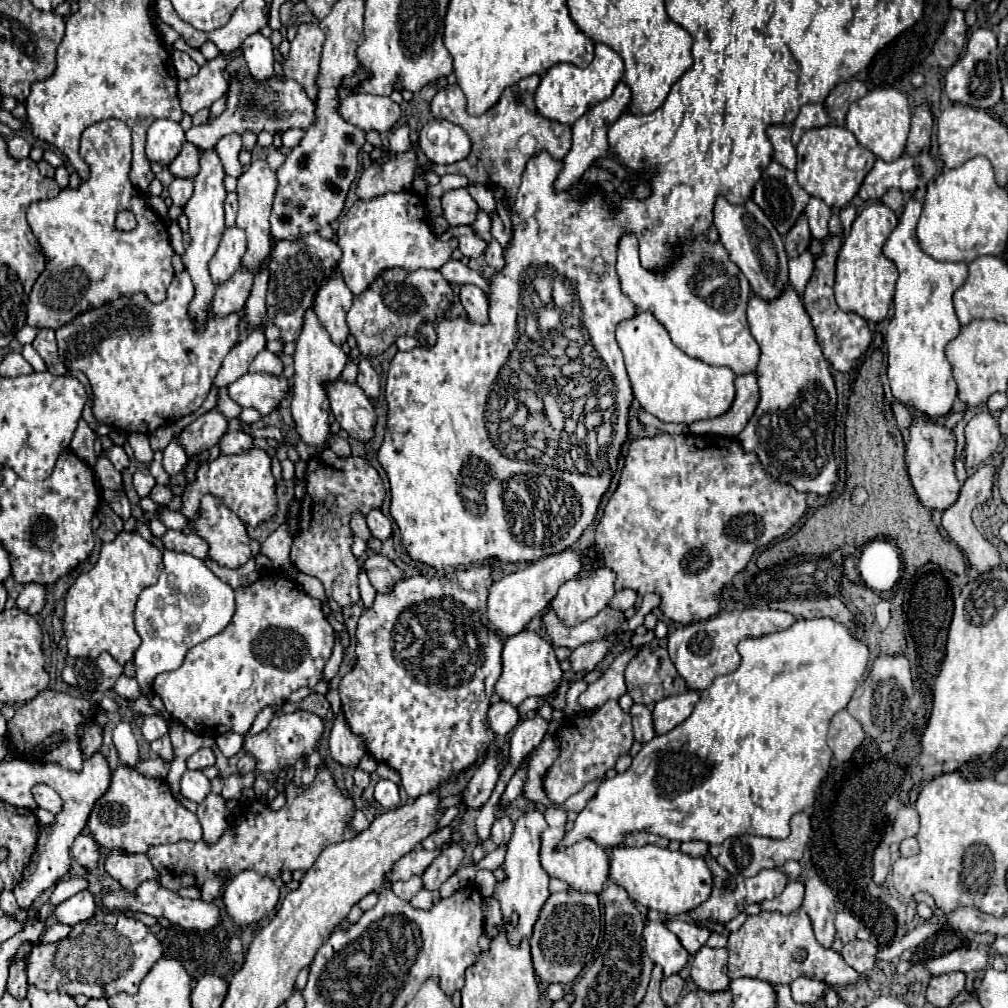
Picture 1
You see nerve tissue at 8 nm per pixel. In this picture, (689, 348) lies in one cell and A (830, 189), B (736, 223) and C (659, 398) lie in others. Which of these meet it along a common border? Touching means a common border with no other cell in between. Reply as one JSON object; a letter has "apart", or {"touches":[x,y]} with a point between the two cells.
{"A":"apart","B":{"touches":[736,265]},"C":{"touches":[682,349]}}

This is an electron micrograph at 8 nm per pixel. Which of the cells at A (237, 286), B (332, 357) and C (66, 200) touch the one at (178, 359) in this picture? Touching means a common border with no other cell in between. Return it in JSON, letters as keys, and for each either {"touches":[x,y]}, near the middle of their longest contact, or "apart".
{"A":{"touches":[225,315]},"B":"apart","C":{"touches":[119,297]}}

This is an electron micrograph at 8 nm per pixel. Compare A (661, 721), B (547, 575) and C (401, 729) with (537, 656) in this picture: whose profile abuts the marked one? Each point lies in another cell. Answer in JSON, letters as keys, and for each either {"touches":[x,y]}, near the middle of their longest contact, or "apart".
{"A":"apart","B":{"touches":[514,634]},"C":{"touches":[501,667]}}

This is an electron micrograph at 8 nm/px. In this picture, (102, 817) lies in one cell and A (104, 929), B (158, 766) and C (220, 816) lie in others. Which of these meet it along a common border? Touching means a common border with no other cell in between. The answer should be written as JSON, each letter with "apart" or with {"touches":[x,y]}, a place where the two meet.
{"A":"apart","B":{"touches":[147,775]},"C":{"touches":[200,825]}}

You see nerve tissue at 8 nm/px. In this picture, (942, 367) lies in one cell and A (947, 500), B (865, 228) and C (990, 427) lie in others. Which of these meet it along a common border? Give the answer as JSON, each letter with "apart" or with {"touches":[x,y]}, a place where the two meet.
{"A":{"touches":[930,419]},"B":{"touches":[893,262]},"C":"apart"}

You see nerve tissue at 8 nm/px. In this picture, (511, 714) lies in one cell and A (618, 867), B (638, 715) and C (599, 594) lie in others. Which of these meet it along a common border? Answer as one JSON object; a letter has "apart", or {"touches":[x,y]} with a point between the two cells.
{"A":"apart","B":"apart","C":"apart"}

